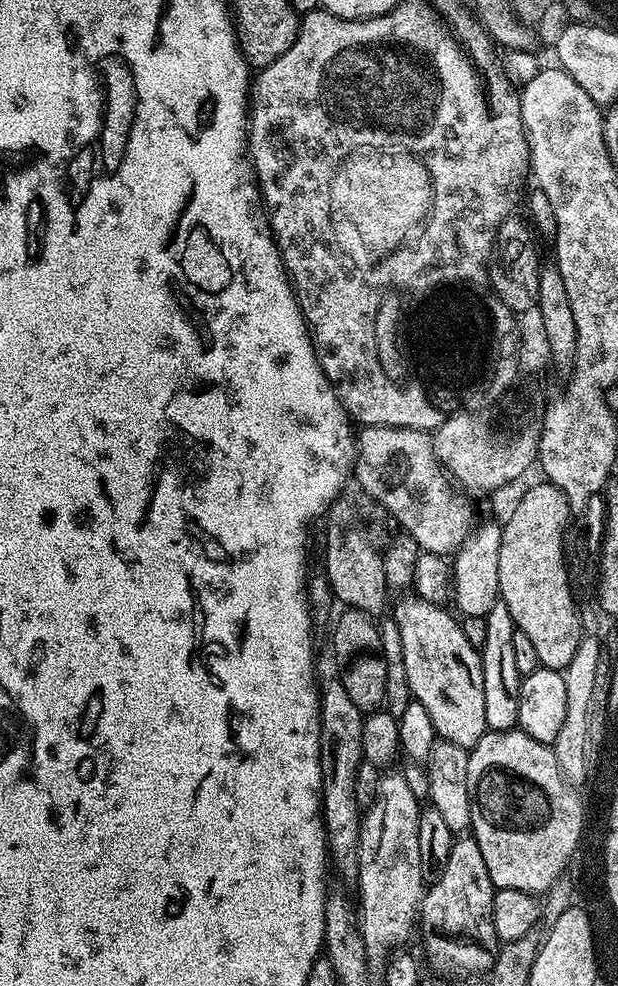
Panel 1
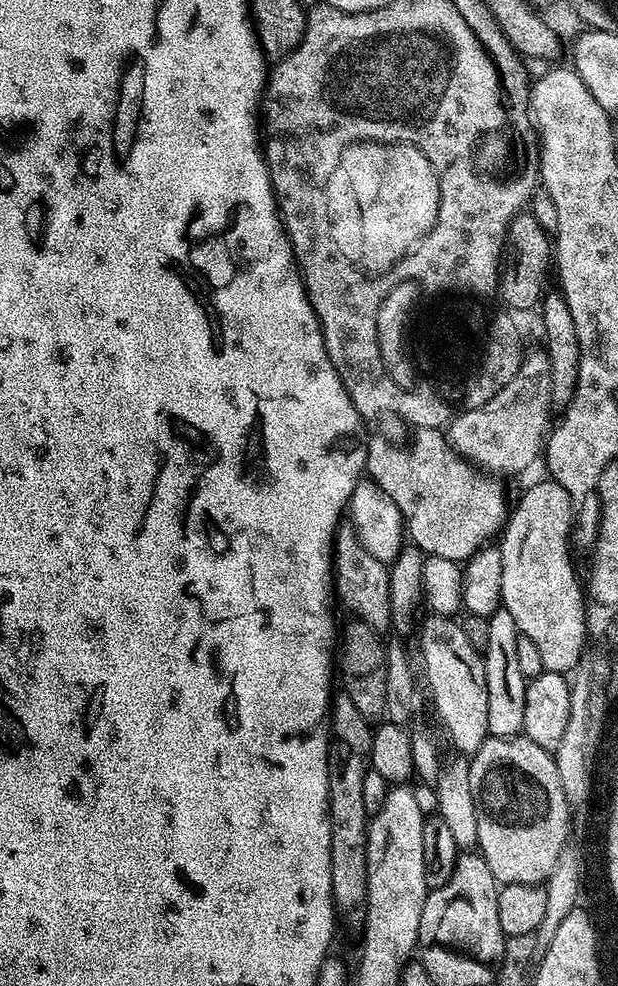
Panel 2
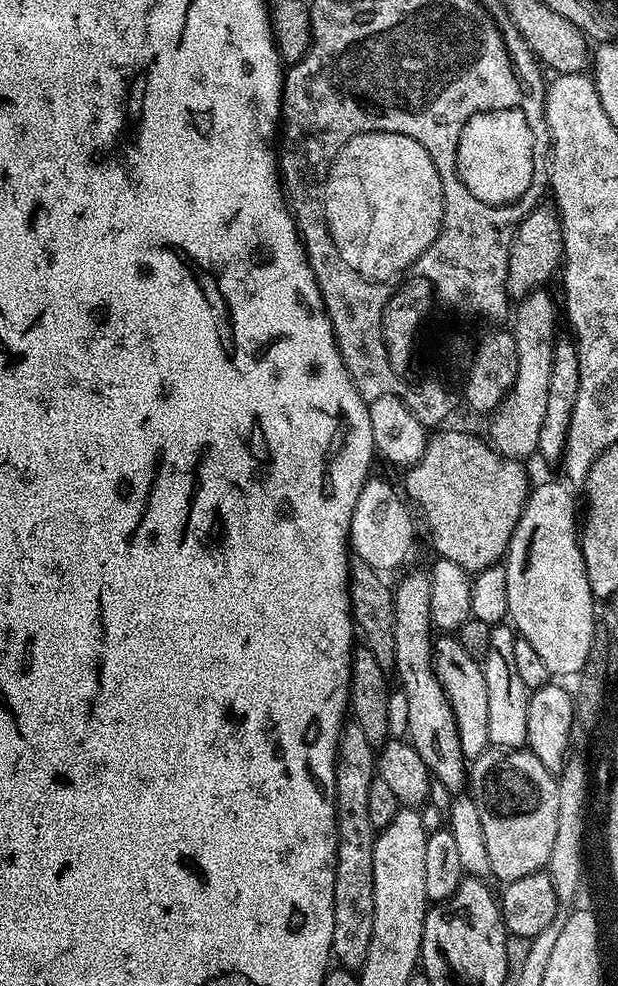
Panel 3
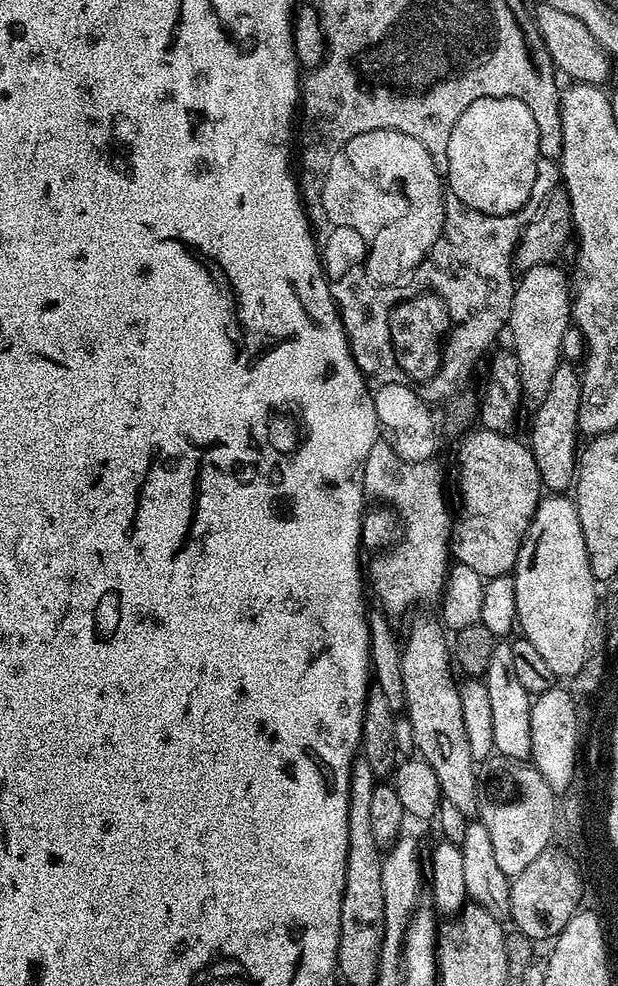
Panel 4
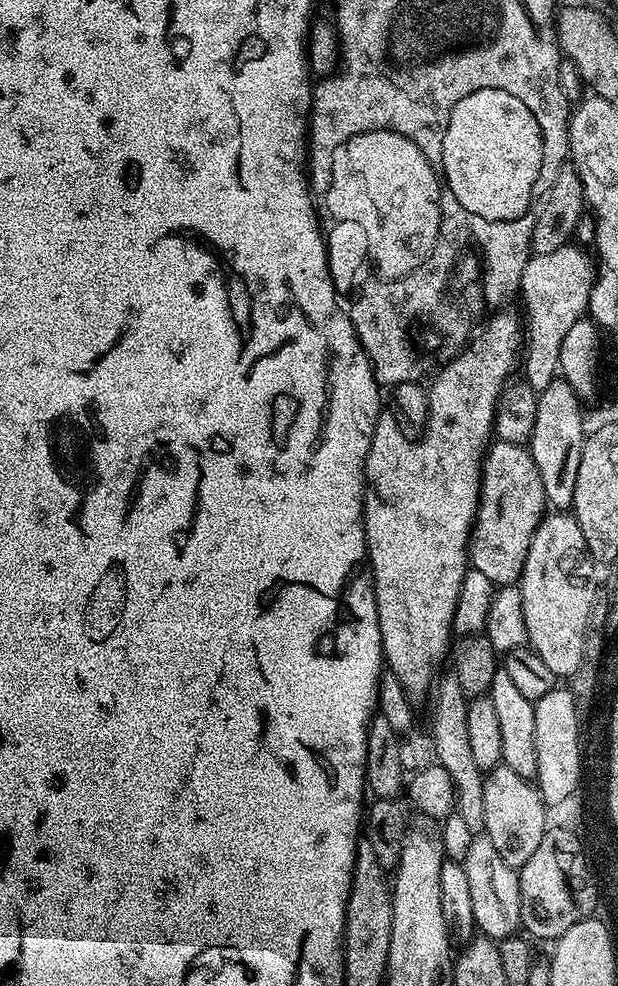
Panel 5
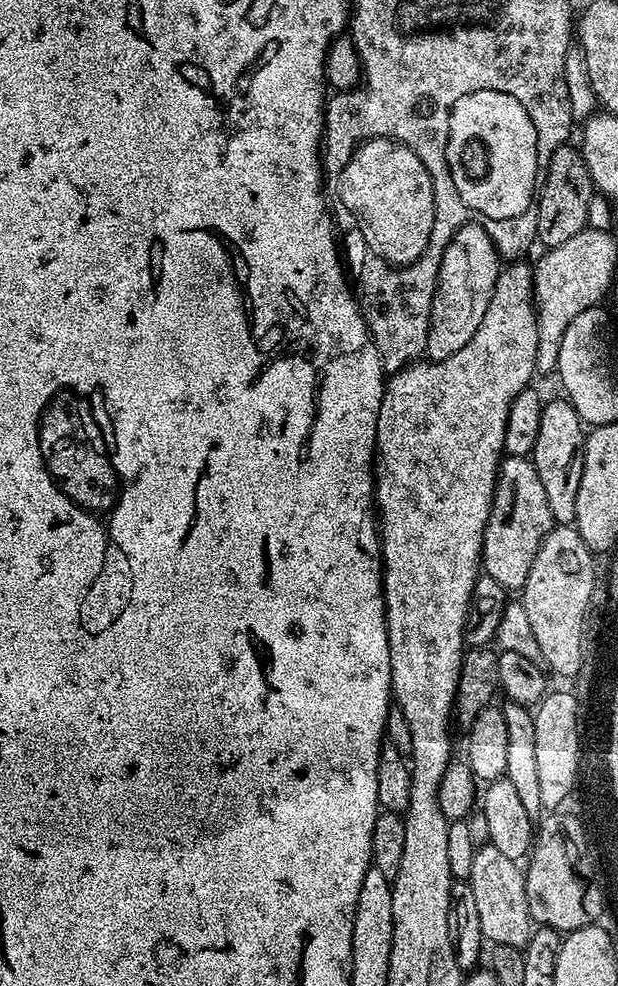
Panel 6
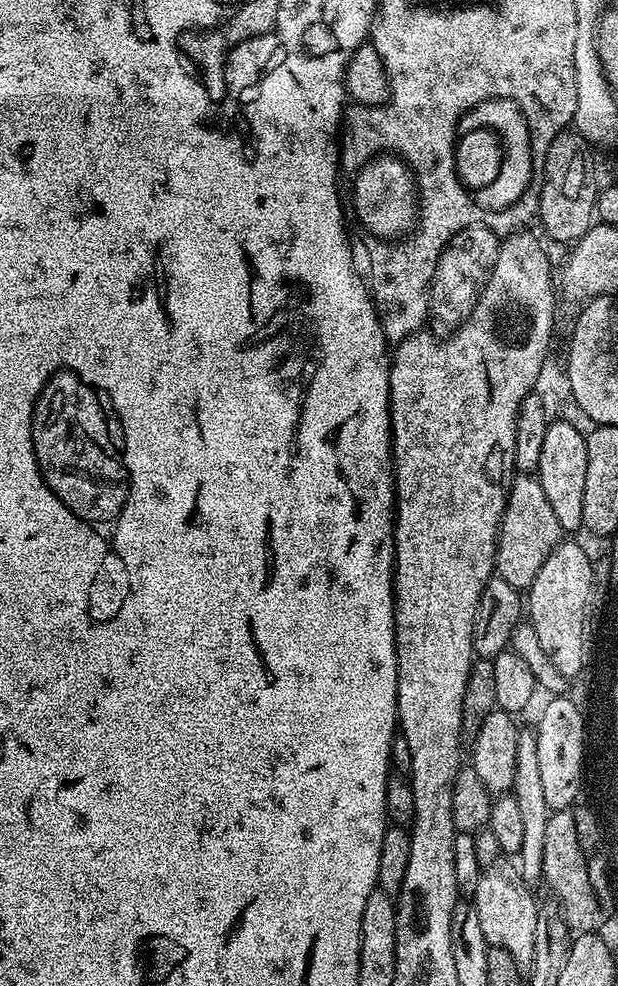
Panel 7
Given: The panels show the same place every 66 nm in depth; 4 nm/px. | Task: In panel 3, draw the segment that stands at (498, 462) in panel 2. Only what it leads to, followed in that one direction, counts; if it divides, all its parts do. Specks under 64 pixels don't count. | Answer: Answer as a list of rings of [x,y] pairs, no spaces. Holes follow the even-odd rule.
[[[533,290],[515,305],[510,331],[518,346],[516,396],[505,396],[491,413],[487,439],[503,456],[527,458],[536,452],[542,418],[546,416],[546,401],[550,394],[550,370],[554,362],[556,333],[556,304],[548,290]]]

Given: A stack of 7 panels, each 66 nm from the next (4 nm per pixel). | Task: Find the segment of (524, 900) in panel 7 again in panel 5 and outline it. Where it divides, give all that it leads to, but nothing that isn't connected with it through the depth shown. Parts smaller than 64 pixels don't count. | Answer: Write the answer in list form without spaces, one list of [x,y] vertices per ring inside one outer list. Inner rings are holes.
[[[477,833],[463,861],[469,879],[470,898],[473,903],[477,929],[488,939],[497,942],[515,935],[521,929],[521,894],[518,872],[503,861],[490,838]]]

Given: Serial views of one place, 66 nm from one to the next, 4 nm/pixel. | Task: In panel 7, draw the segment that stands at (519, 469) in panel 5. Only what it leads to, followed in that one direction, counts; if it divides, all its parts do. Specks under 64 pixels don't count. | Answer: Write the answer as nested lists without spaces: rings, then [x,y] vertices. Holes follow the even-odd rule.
[[[532,474],[517,475],[511,481],[500,533],[496,535],[495,575],[510,582],[510,586],[517,590],[531,588],[538,570],[542,570],[542,562],[550,558],[561,540],[558,518],[554,515],[554,510],[550,510],[550,502],[546,502],[546,493],[542,490],[539,479]]]

